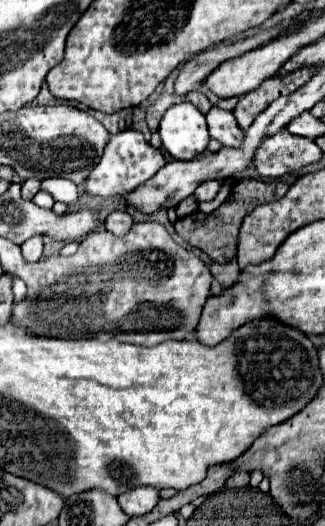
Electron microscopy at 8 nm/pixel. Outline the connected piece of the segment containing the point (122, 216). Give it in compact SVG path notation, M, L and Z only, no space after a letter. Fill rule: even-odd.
M112 211L112 213L106 217L106 221L104 221L106 229L108 229L110 233L114 233L114 235L128 233L128 229L130 229L132 223L134 223L134 219L132 219L126 211Z

